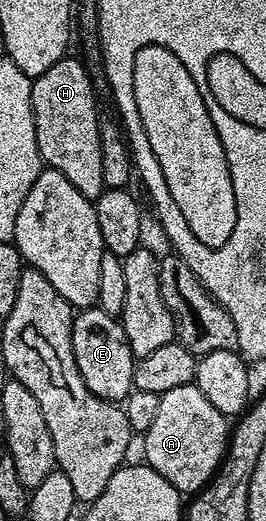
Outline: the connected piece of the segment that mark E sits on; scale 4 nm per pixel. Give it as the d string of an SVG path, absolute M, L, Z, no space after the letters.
M86 308L75 313L72 348L80 376L97 398L103 398L105 402L121 403L130 395L134 389L136 359L121 321L115 315L97 308Z

